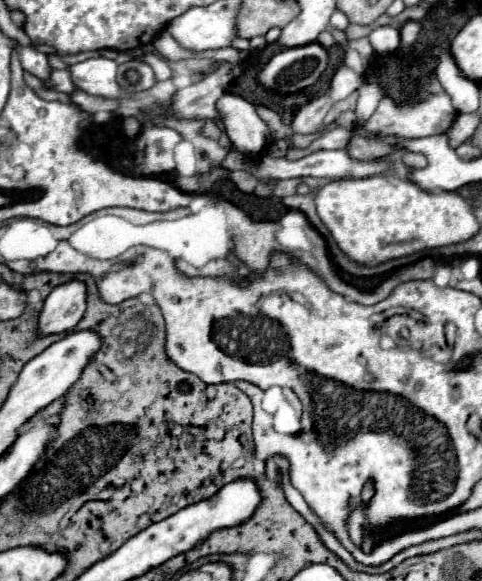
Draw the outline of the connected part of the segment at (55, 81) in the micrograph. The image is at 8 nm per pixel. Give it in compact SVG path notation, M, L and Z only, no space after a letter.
M52 71L50 79L46 81L44 87L54 89L54 91L62 91L62 93L68 93L68 95L72 95L74 91L78 91L76 85L72 85L72 77L70 77L68 71Z

